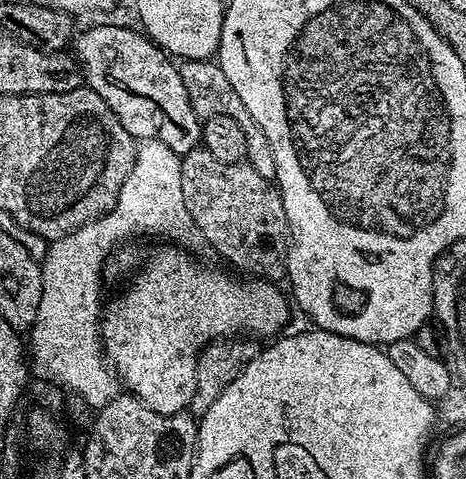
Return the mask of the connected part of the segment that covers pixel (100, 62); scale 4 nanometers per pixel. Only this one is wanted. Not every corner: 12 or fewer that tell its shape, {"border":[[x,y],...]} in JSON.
{"border":[[138,30],[74,36],[84,82],[137,141],[181,157],[202,120],[174,60]]}

